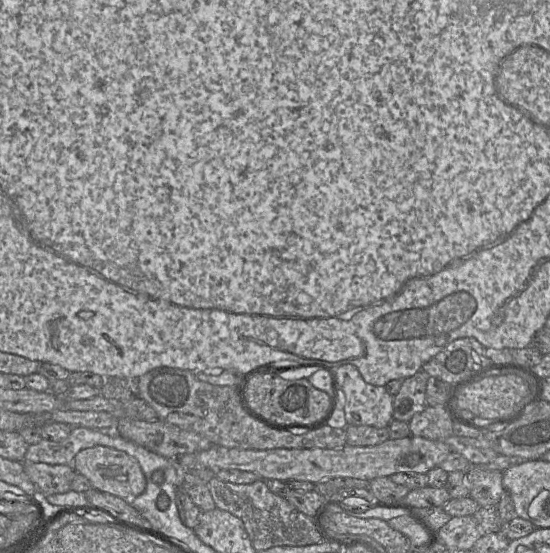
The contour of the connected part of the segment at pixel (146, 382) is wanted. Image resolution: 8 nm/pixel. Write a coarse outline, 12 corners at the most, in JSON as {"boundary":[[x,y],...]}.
{"boundary":[[161,367],[138,379],[158,420],[213,445],[335,449],[345,429],[306,434],[248,415],[237,386]]}

